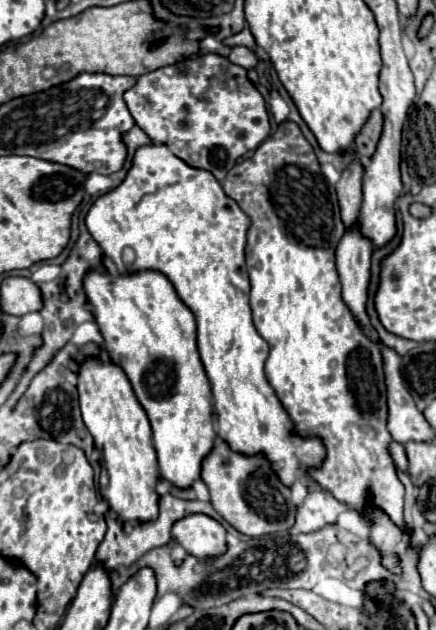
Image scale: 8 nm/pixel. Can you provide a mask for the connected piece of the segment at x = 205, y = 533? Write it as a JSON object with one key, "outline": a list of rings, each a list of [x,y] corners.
{"outline":[[[188,515],[174,523],[172,537],[194,557],[214,559],[226,553],[226,529],[208,515]]]}

